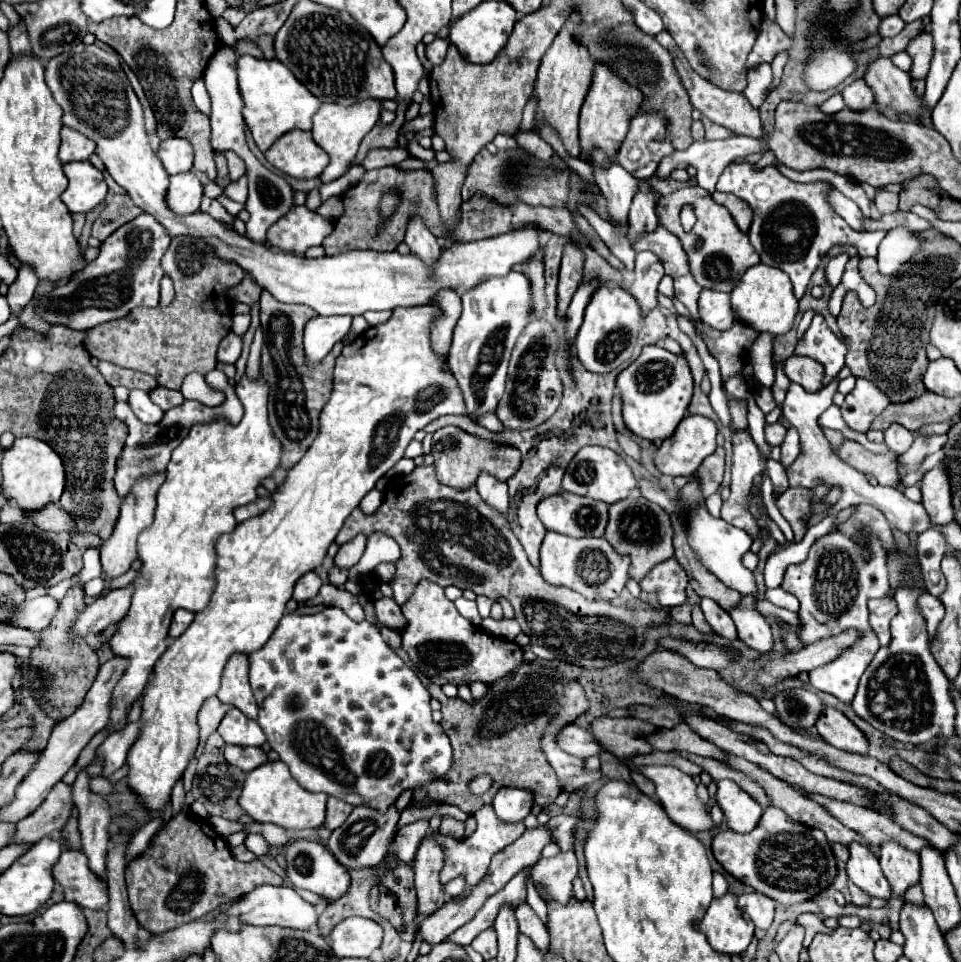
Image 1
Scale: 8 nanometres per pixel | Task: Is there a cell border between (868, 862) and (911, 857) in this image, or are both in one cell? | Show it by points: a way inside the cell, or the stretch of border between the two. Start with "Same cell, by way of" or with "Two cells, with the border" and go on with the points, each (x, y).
Two cells, with the border (879, 855), (882, 872), (884, 872), (884, 876), (886, 876), (886, 878), (890, 881), (892, 896)

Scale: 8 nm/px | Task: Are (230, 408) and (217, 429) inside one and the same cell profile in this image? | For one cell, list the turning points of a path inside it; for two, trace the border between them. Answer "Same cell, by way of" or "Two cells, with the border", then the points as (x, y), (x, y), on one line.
Two cells, with the border (181, 444), (194, 424), (212, 421), (213, 417), (222, 417), (233, 422), (242, 419), (243, 406), (238, 396), (236, 396), (235, 387)

